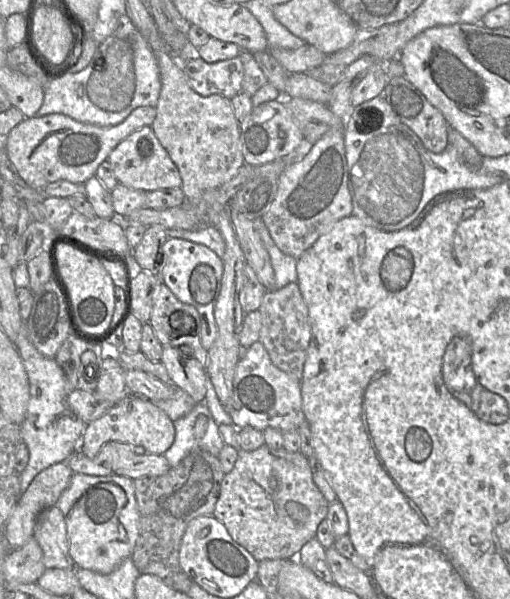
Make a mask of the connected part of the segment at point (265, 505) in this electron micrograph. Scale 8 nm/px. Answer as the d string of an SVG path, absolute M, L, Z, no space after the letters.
M265 444L253 451L238 451L234 468L221 482L212 516L223 523L233 540L258 561L296 558L301 548L316 536L330 505L313 480L309 460L300 451L288 452L283 447L272 449Z

